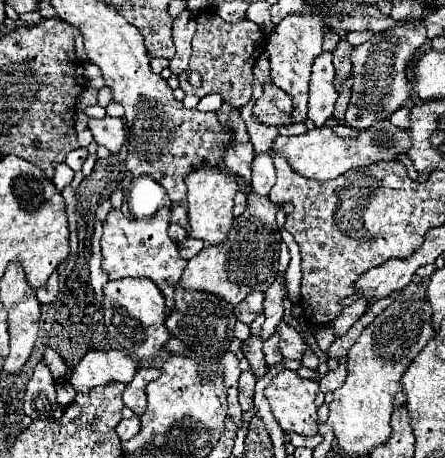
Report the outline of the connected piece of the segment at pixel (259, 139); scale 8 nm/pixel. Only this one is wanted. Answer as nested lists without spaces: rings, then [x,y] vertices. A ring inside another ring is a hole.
[[[252,97],[252,100],[240,112],[242,112],[242,118],[244,118],[246,126],[248,126],[248,134],[250,134],[250,140],[252,140],[254,150],[256,152],[268,152],[270,150],[270,144],[278,136],[278,130],[254,122],[254,118],[252,118],[252,106],[254,106],[255,102],[256,98]]]

